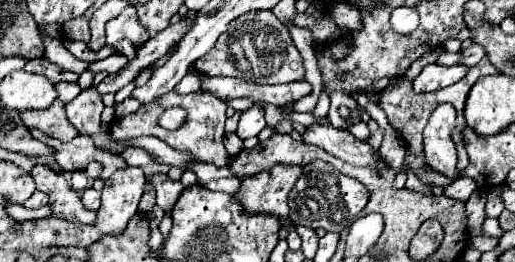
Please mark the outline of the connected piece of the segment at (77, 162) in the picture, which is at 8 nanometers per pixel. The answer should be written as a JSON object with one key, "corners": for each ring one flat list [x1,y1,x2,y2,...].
{"corners":[[31,130,31,134,39,142,43,142,55,150,55,160,65,172,85,170,89,162,99,162,103,166,101,178,107,180,111,176,111,172,127,166,127,162,121,156,113,156,113,154,107,154,107,152,95,148,95,144,91,144,91,140,87,140,87,136,77,136,71,142,59,142,55,138,45,136,39,130]]}

